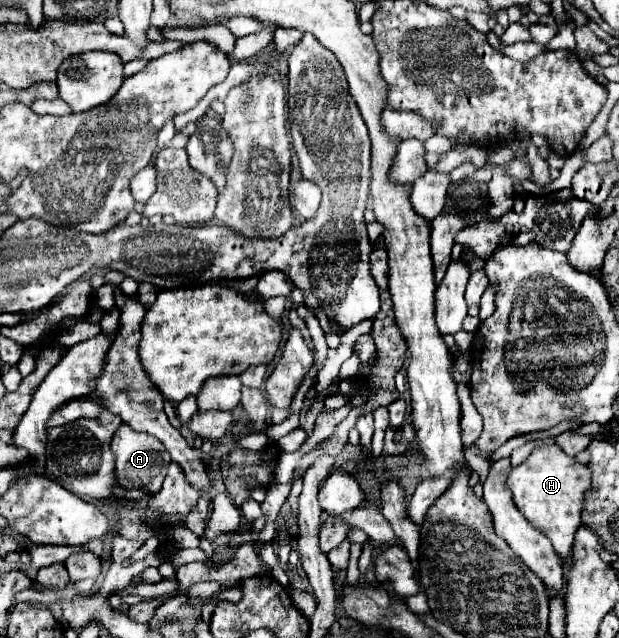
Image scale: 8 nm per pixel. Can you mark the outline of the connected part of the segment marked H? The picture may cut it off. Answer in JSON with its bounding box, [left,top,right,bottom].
[508,444,590,556]

